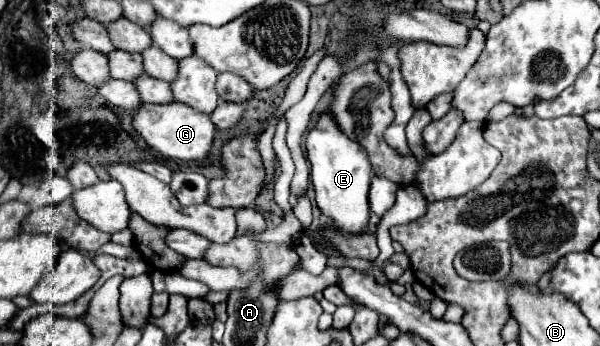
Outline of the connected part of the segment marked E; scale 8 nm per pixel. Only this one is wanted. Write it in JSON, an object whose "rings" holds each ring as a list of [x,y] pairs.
{"rings":[[[329,107],[319,111],[315,125],[307,131],[305,147],[311,163],[311,181],[321,211],[333,219],[341,231],[363,233],[369,223],[369,183],[373,179],[367,151],[339,129]]]}

